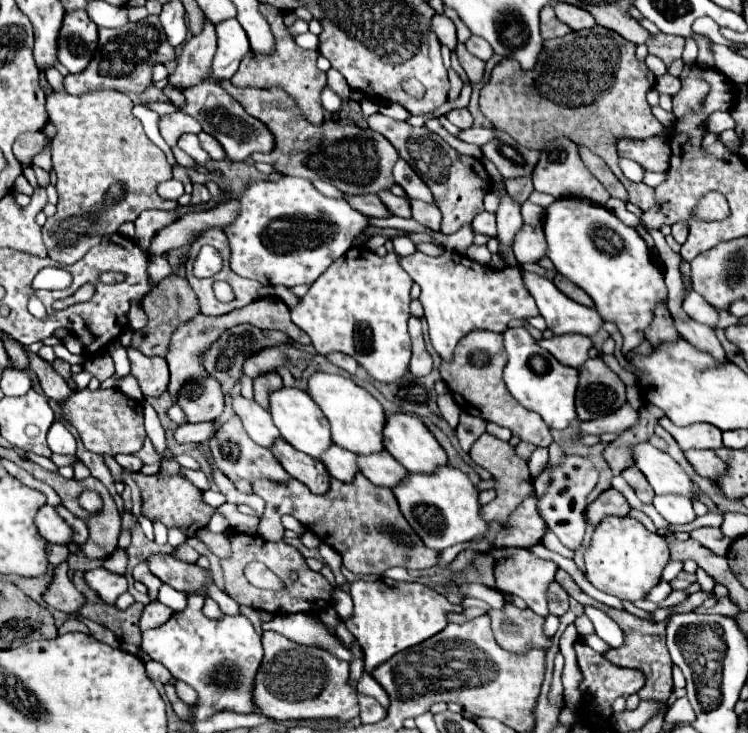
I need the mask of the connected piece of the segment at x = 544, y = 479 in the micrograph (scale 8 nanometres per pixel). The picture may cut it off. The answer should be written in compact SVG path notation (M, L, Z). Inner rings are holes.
M545 467L545 469L543 469L543 473L533 481L537 497L541 497L541 495L547 491L547 487L549 487L549 475L551 475L551 467Z

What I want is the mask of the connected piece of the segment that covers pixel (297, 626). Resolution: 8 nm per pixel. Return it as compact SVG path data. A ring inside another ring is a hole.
M303 613L275 615L271 621L263 623L261 627L265 627L265 631L283 633L285 637L291 637L299 643L317 645L319 649L325 649L325 651L337 655L339 659L345 659L347 663L353 661L353 653L349 653L349 649L341 647L341 643L319 621L311 619L309 615L303 615Z

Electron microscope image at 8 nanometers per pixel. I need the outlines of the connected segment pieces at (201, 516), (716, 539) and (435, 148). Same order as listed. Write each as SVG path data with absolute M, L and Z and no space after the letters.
M131 473L133 481L137 483L137 487L141 489L141 499L143 499L143 507L141 507L141 515L151 519L151 521L159 521L163 523L167 529L177 527L185 533L185 537L193 537L195 531L203 529L211 515L215 513L213 507L209 507L203 501L203 491L199 491L189 479L185 479L183 475L143 475L143 473Z
M699 527L693 529L689 535L691 539L697 539L703 547L711 549L715 555L727 555L727 549L731 545L731 539L725 537L721 529L713 529L713 527Z
M381 113L367 117L367 123L373 131L379 131L393 143L399 155L415 169L415 173L431 189L435 205L443 215L441 231L445 235L455 233L465 223L471 223L473 217L483 211L483 197L489 191L491 177L481 161L459 155L453 147L449 147L437 133L429 131L427 127L413 127L409 123L401 123L391 117L385 117Z

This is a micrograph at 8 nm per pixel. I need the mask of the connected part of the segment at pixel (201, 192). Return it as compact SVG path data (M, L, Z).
M195 183L195 185L193 185L193 195L191 195L191 203L189 203L189 205L203 205L203 203L209 203L209 201L211 201L211 195L209 195L207 187Z

